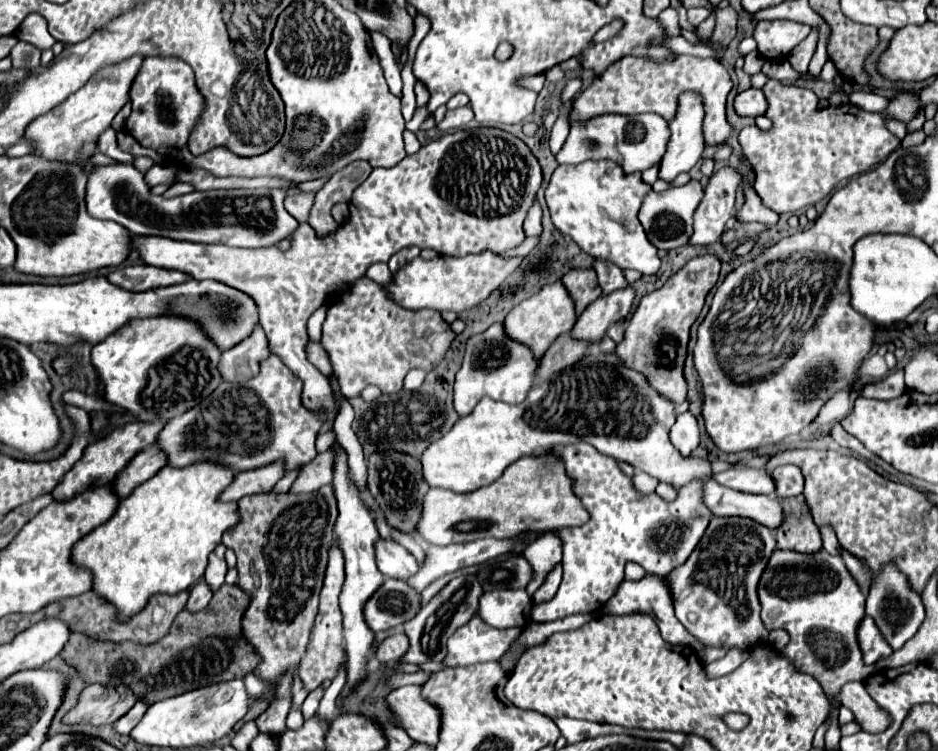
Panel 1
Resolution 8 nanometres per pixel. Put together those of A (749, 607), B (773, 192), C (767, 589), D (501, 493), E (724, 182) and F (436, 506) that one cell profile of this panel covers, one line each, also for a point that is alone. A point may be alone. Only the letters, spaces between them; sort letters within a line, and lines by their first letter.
A
B
C
D F
E

